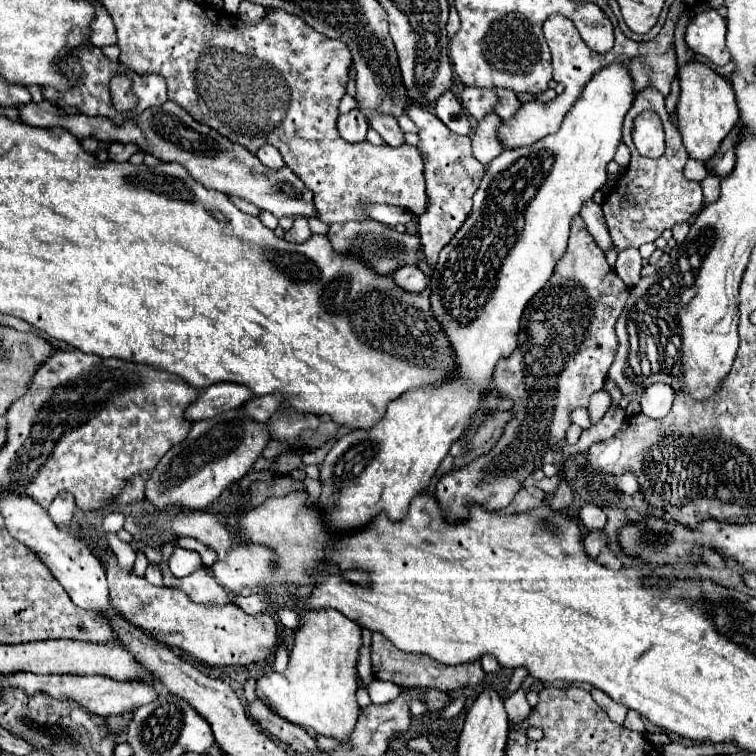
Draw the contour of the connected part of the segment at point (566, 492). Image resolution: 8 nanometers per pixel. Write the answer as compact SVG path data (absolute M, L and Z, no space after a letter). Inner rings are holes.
M563 480L561 486L559 486L559 490L553 494L553 500L551 500L549 506L551 506L553 510L565 510L565 508L571 504L571 500L573 500L571 486L567 484L567 480Z

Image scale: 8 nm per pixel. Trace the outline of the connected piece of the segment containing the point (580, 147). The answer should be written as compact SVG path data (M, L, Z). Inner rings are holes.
M617 64L607 66L589 80L581 98L567 112L557 134L545 136L533 146L505 150L487 166L481 186L473 196L469 218L453 236L451 244L443 248L429 278L431 312L451 342L455 370L441 386L415 388L399 396L399 400L391 400L379 424L369 430L353 430L333 444L323 460L319 476L323 482L319 504L325 510L331 530L351 532L369 524L379 512L387 512L391 520L401 520L407 514L411 498L429 486L431 476L447 456L451 444L465 432L471 416L483 406L495 364L505 356L511 356L517 348L523 308L551 278L557 260L567 248L571 220L597 190L611 186L605 168L613 160L621 142L623 118L633 100L633 86L627 70Z

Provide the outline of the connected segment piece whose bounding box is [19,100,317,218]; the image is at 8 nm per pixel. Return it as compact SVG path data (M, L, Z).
M43 100L39 104L31 102L25 106L19 106L19 116L29 126L39 128L65 128L75 138L95 138L99 142L121 142L121 144L137 144L141 152L153 154L161 162L177 162L205 188L223 192L227 196L239 196L251 204L255 204L261 210L271 212L275 218L283 216L315 216L313 206L313 194L305 188L305 184L291 172L291 168L283 166L279 172L275 168L267 168L261 164L261 160L243 148L241 144L235 144L227 140L227 136L221 136L213 128L207 128L207 124L199 124L193 120L181 106L167 100L161 106L147 108L145 112L137 114L133 120L125 120L123 124L115 124L109 118L103 116L85 116L85 114L67 114L59 106Z

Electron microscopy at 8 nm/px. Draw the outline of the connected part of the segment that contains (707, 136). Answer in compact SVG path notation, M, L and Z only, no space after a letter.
M689 60L677 72L679 76L679 100L677 100L677 128L683 136L683 144L691 158L707 162L715 150L719 148L721 140L733 130L739 120L737 102L733 96L733 88L727 78L719 76L713 68L703 62Z

